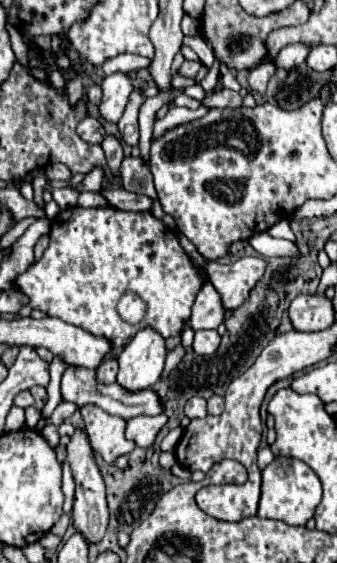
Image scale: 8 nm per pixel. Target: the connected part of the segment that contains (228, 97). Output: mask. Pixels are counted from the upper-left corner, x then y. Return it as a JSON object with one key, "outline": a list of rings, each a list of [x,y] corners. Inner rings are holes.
{"outline":[[[218,90],[218,92],[210,92],[206,94],[206,98],[202,100],[202,106],[206,108],[238,108],[242,106],[242,96],[234,90]]]}

